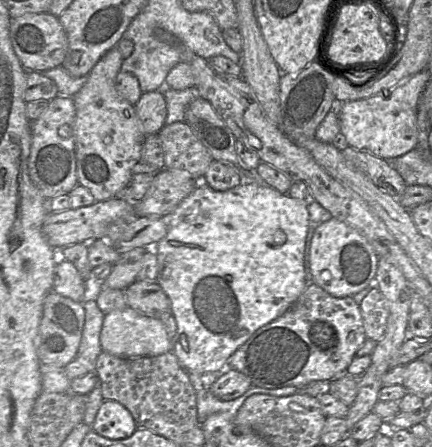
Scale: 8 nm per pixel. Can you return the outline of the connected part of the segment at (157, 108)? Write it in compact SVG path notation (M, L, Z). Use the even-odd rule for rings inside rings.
M162 91L142 93L134 107L144 136L159 133L165 125L167 116L167 106Z

